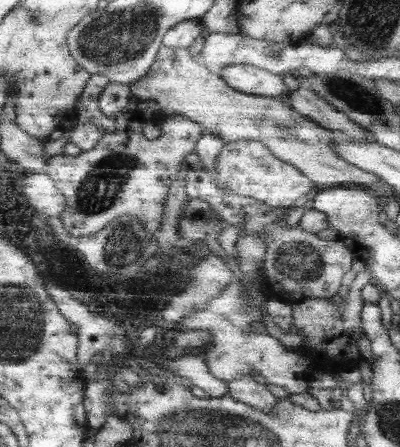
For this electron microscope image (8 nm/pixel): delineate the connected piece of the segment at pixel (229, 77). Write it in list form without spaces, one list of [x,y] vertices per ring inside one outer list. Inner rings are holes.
[[[251,65],[226,66],[218,74],[230,88],[244,94],[284,100],[290,92],[281,75]]]

